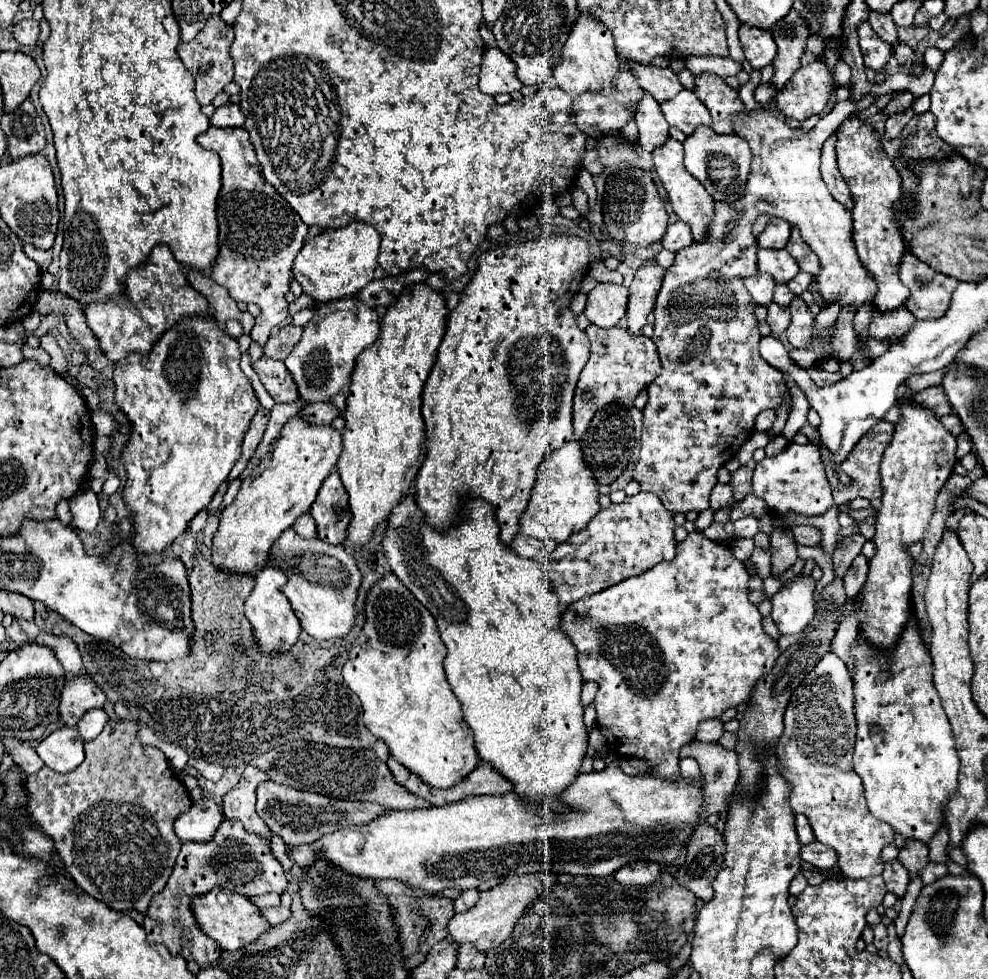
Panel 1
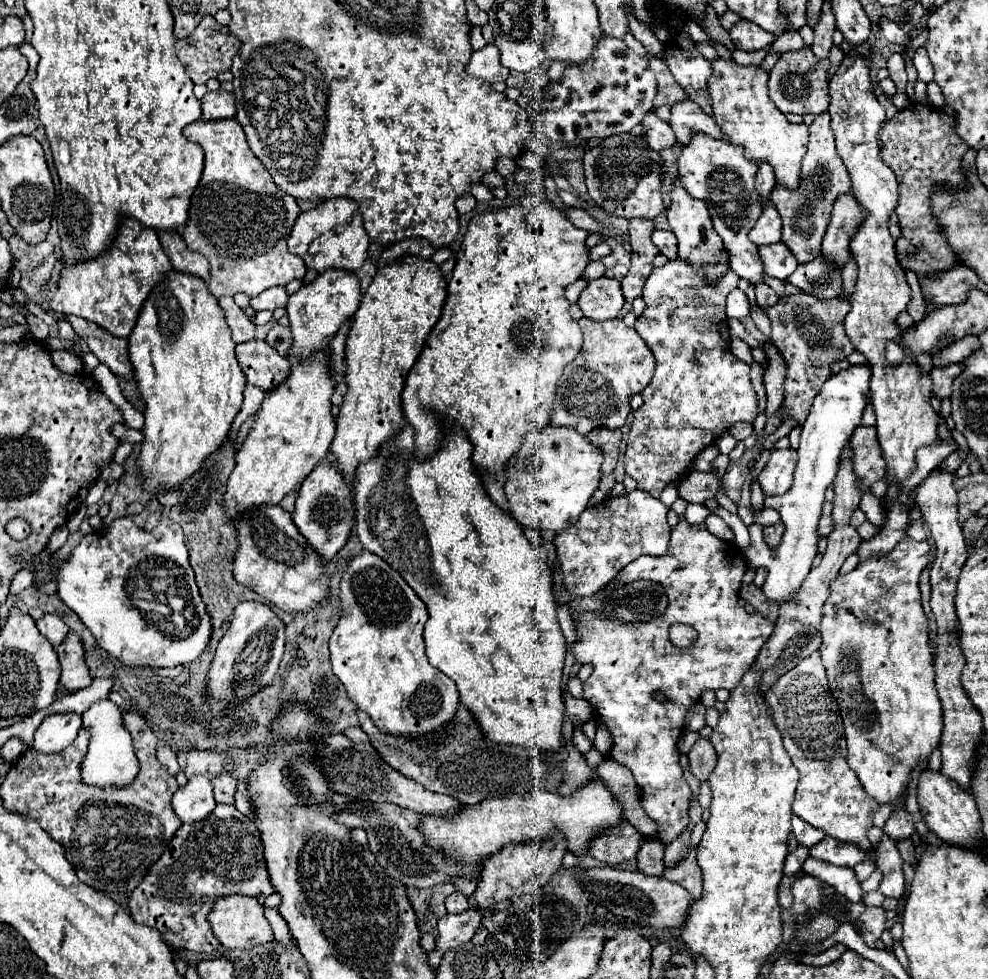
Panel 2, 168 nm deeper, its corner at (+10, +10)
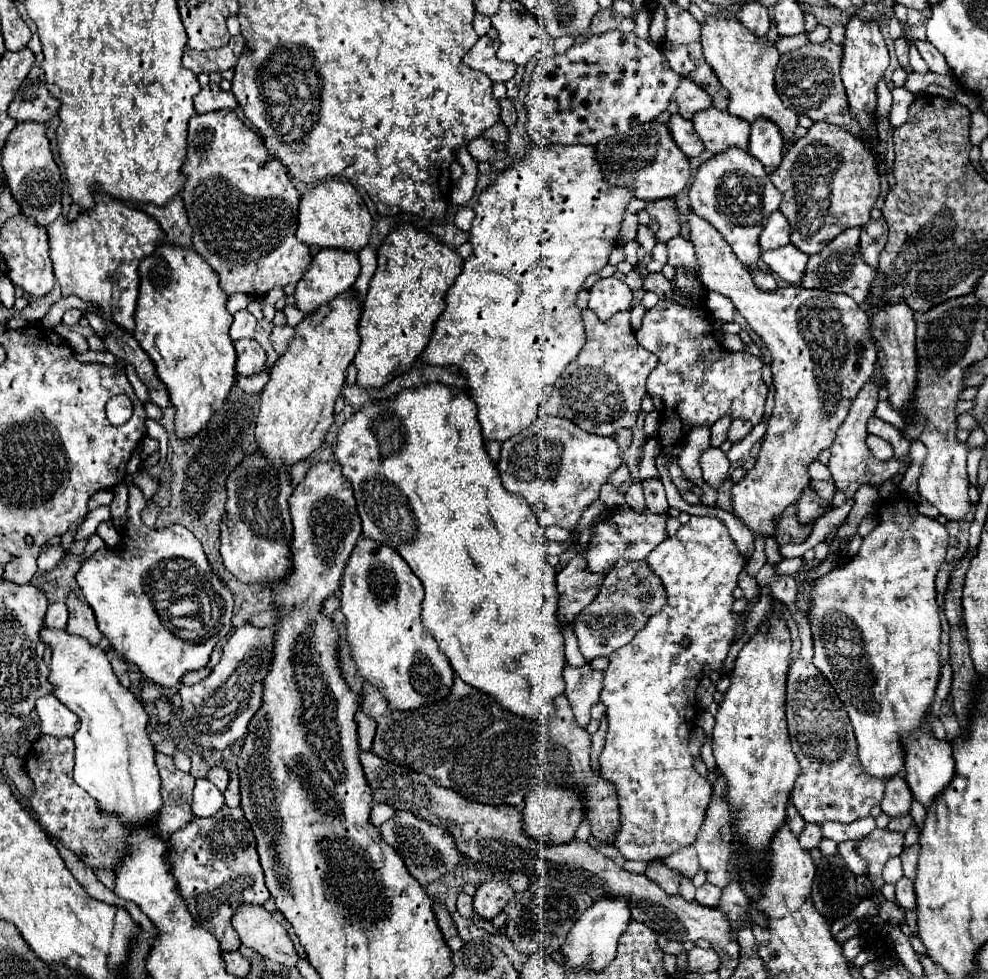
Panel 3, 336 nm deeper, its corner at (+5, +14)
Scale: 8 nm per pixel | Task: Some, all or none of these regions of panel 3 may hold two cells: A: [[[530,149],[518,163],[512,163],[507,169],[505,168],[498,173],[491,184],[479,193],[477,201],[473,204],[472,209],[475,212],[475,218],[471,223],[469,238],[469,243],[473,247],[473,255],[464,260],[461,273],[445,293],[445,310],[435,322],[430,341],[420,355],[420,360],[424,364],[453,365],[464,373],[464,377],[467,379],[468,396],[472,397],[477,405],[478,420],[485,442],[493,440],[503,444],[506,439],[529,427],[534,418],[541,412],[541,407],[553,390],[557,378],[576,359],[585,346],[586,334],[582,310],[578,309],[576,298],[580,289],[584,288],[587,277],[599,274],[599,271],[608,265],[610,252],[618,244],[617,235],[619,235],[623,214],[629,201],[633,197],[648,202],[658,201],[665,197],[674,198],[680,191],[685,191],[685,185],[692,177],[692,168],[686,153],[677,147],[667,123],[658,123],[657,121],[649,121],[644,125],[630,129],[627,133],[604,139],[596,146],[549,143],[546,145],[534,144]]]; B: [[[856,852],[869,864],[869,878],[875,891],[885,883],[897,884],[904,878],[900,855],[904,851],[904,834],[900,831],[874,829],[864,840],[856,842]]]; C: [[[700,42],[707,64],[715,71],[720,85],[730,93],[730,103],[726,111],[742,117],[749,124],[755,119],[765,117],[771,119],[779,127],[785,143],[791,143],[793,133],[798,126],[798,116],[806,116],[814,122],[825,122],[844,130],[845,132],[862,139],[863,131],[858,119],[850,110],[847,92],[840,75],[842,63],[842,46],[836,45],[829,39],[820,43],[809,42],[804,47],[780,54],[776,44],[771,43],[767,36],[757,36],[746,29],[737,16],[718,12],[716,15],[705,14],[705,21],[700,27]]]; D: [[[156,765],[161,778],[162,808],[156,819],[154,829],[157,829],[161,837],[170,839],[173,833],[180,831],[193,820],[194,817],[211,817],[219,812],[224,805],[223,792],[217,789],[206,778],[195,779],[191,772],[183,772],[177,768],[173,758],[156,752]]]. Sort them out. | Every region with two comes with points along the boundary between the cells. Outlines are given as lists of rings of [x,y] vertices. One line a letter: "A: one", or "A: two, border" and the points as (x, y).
A: two, border (596, 146), (597, 160), (603, 176), (611, 183), (630, 183), (634, 187), (634, 196)
B: two, border (899, 856), (891, 857), (882, 866), (881, 876), (884, 883)
C: two, border (780, 54), (773, 75), (775, 89), (780, 100), (798, 115)
D: two, border (196, 780), (192, 790), (191, 802), (191, 811), (194, 816)

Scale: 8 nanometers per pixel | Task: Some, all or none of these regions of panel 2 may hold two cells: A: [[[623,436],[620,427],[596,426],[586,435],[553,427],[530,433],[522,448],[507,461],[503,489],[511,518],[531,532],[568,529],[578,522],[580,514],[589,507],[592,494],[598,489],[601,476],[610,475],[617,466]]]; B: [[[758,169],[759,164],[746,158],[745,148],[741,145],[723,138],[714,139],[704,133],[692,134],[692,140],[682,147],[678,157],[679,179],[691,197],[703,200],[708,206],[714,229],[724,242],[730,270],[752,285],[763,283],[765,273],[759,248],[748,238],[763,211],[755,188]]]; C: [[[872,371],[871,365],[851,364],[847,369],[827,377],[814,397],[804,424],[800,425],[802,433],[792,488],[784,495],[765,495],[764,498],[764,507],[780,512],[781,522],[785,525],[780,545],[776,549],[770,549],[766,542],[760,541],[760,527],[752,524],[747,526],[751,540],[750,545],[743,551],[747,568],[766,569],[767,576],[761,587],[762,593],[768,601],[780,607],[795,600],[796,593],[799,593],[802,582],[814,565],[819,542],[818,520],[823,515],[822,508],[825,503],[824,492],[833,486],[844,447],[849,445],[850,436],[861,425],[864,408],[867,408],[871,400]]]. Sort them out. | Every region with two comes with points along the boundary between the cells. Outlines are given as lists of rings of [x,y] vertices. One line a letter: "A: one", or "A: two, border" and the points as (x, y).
A: two, border (585, 435), (585, 438), (602, 456), (599, 469), (601, 475)
B: one
C: one

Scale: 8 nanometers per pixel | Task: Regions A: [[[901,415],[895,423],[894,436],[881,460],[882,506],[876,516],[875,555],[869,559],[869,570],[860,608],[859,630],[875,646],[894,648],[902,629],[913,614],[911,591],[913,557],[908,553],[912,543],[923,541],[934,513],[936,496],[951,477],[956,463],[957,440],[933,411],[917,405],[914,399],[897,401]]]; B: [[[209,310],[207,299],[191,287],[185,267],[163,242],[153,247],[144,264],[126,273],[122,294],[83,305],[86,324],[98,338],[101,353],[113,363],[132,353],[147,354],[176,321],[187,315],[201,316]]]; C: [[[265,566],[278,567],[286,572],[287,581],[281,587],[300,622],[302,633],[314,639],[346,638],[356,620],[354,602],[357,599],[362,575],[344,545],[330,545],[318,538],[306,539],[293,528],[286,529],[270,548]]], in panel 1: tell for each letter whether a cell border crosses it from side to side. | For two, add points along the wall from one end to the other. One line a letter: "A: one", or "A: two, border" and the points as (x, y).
A: one
B: one
C: one

